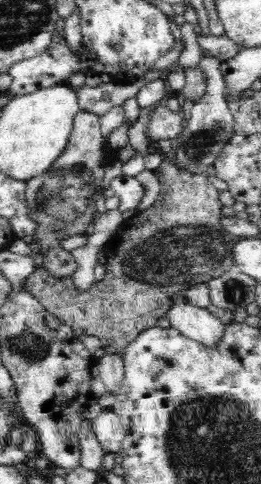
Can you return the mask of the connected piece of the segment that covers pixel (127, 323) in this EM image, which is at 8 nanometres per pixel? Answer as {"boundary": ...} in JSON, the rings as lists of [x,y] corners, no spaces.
{"boundary":[[[172,156],[165,157],[159,168],[157,175],[161,193],[155,203],[149,209],[141,210],[124,221],[112,239],[104,245],[107,273],[101,281],[95,280],[91,287],[79,290],[73,282],[73,276],[52,277],[47,269],[40,265],[22,285],[22,290],[31,292],[59,323],[71,327],[77,336],[99,338],[107,352],[123,352],[141,332],[157,327],[157,319],[166,315],[175,293],[185,291],[193,285],[206,284],[235,267],[231,247],[234,244],[233,237],[226,234],[221,226],[224,216],[221,213],[223,205],[219,200],[219,189],[215,189],[206,174],[193,175],[180,168]]]}

